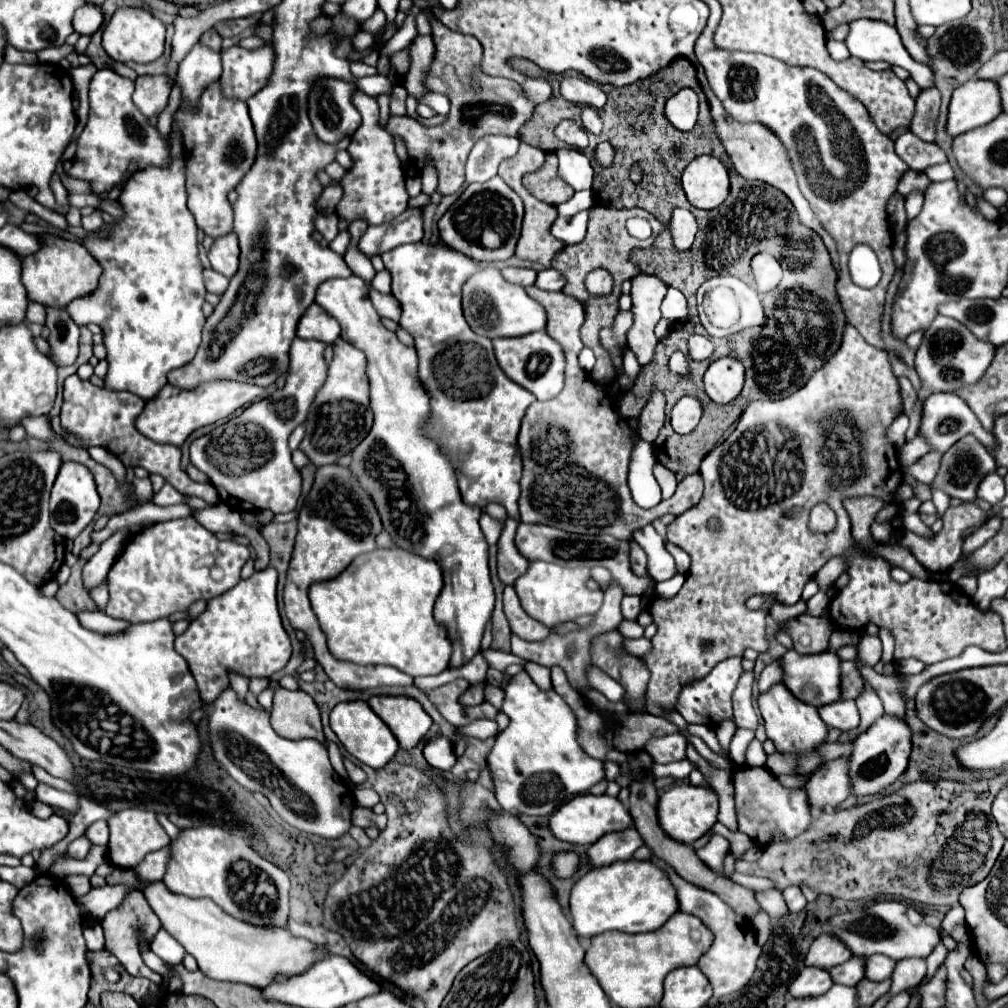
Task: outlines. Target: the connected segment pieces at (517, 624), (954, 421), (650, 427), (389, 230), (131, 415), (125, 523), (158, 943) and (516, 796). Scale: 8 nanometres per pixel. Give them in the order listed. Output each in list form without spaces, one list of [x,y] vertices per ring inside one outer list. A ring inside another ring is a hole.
[[[507,586],[503,592],[503,604],[505,604],[505,616],[509,620],[511,632],[515,632],[517,636],[521,636],[523,640],[545,640],[551,630],[537,622],[535,618],[531,618],[519,604],[519,598],[515,594],[513,586]]]
[[[939,392],[939,394],[931,394],[927,400],[925,400],[925,406],[923,406],[923,418],[921,418],[921,434],[925,436],[927,444],[931,446],[931,450],[935,452],[947,452],[959,438],[963,438],[965,434],[975,434],[987,448],[995,448],[997,446],[997,440],[993,434],[985,432],[981,422],[977,420],[977,416],[971,412],[971,408],[965,404],[965,400],[961,400],[961,396],[957,394],[945,394],[945,392]]]
[[[653,390],[643,412],[641,412],[641,438],[653,442],[665,422],[665,396],[659,390]]]
[[[407,208],[389,224],[369,226],[359,240],[359,250],[367,256],[383,254],[399,244],[419,242],[423,238],[423,210]]]
[[[77,374],[69,376],[63,384],[63,406],[61,406],[61,428],[77,438],[83,448],[93,448],[101,446],[109,450],[113,456],[121,460],[125,468],[135,468],[141,466],[149,474],[159,474],[163,476],[175,490],[181,494],[197,496],[203,498],[209,504],[219,502],[217,490],[213,484],[199,484],[193,482],[185,470],[181,470],[181,450],[171,444],[157,444],[143,434],[137,432],[135,428],[135,418],[143,412],[145,400],[133,392],[109,392],[105,388],[93,386],[89,380],[81,380]]]
[[[139,504],[133,510],[127,510],[123,514],[115,514],[103,530],[93,532],[91,540],[93,542],[103,542],[109,536],[113,536],[121,528],[131,528],[137,524],[155,524],[163,520],[173,520],[173,518],[185,518],[193,516],[195,508],[181,504],[181,506],[157,506],[157,504]]]
[[[161,928],[161,930],[157,932],[157,936],[151,940],[151,950],[153,950],[161,960],[165,960],[165,962],[171,964],[171,966],[181,964],[183,958],[185,958],[185,948],[183,948],[165,928]]]
[[[521,672],[507,682],[501,710],[511,722],[497,734],[495,746],[487,756],[487,764],[491,766],[495,796],[503,810],[547,816],[567,798],[589,792],[605,778],[603,762],[591,758],[577,744],[577,718],[557,692],[537,688],[531,676]]]

